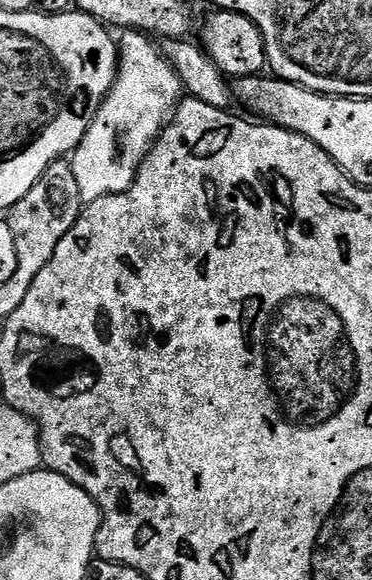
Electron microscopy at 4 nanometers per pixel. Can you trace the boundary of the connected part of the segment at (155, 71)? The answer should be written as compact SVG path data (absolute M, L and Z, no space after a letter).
M127 30L120 37L115 84L71 155L79 196L85 204L131 188L141 161L149 154L183 98L183 87L175 68L171 68L150 35Z

